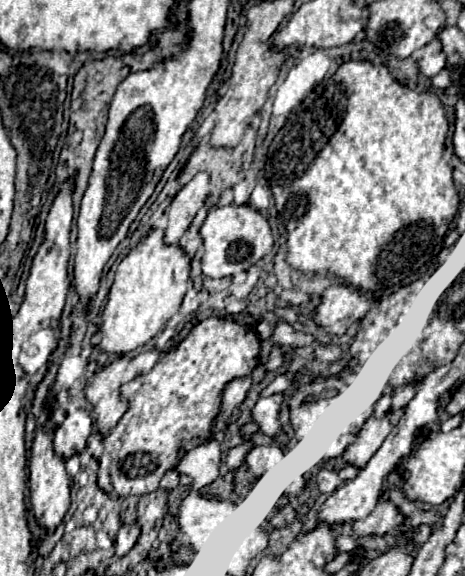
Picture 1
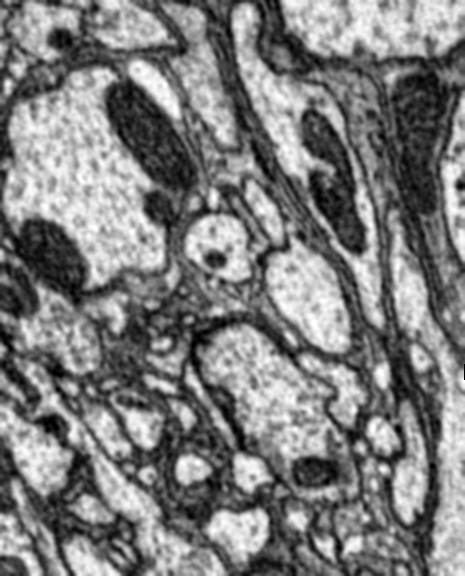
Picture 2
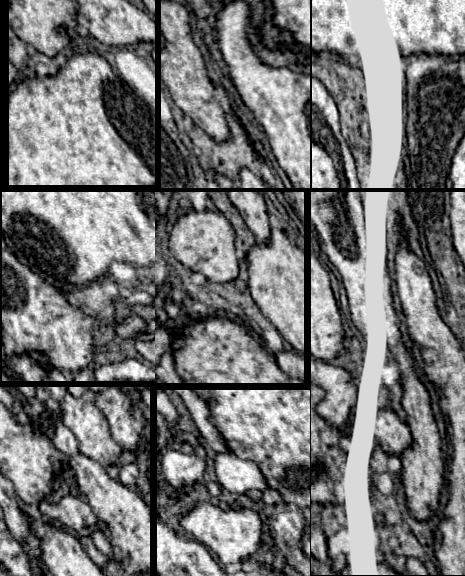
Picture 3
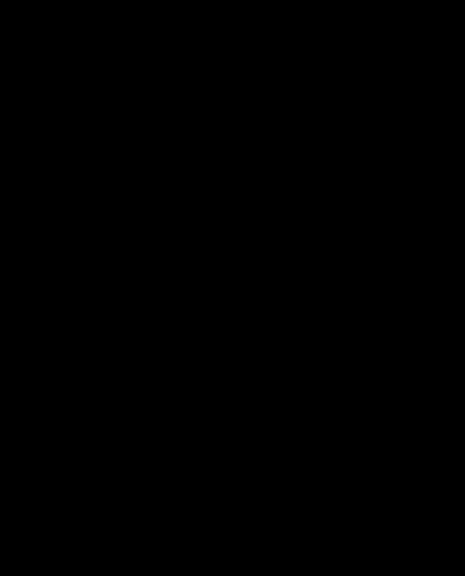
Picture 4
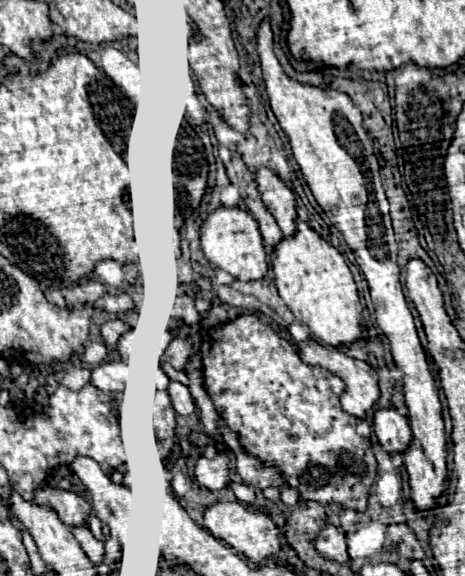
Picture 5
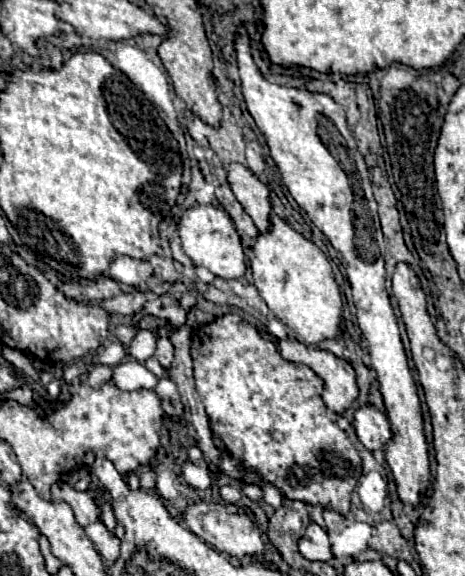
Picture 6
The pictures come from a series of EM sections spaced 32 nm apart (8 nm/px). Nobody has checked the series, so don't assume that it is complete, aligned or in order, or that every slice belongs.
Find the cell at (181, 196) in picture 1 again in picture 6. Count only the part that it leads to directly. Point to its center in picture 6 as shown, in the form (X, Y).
(253, 194)

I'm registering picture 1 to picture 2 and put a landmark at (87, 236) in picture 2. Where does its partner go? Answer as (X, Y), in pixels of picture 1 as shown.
(371, 232)

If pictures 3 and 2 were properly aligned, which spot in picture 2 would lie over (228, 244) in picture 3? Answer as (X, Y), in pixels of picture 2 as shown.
(240, 244)

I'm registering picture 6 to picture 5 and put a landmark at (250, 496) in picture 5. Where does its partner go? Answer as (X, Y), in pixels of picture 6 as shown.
(234, 496)

